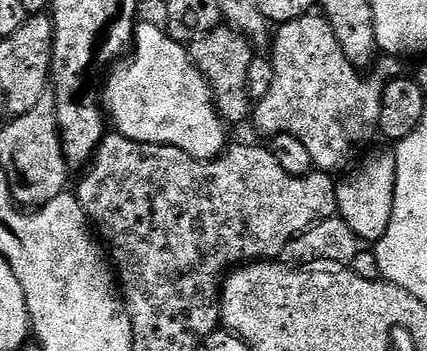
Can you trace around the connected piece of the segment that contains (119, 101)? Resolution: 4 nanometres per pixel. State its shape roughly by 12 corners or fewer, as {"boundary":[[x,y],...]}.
{"boundary":[[157,24],[105,88],[132,140],[197,160],[227,125],[188,47]]}

